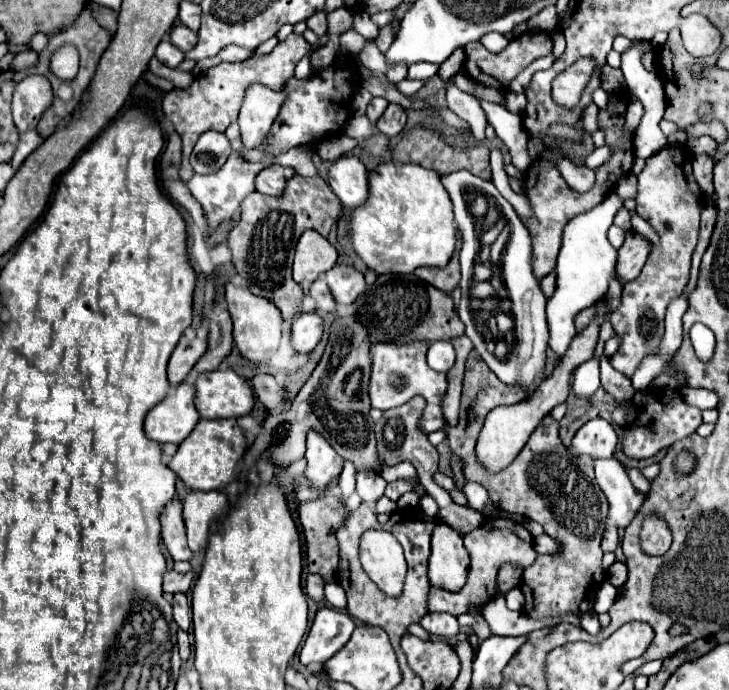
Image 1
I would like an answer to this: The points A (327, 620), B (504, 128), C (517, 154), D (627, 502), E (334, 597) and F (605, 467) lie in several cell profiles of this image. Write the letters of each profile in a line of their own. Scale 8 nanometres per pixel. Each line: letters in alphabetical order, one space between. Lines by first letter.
A
B C
D F
E

